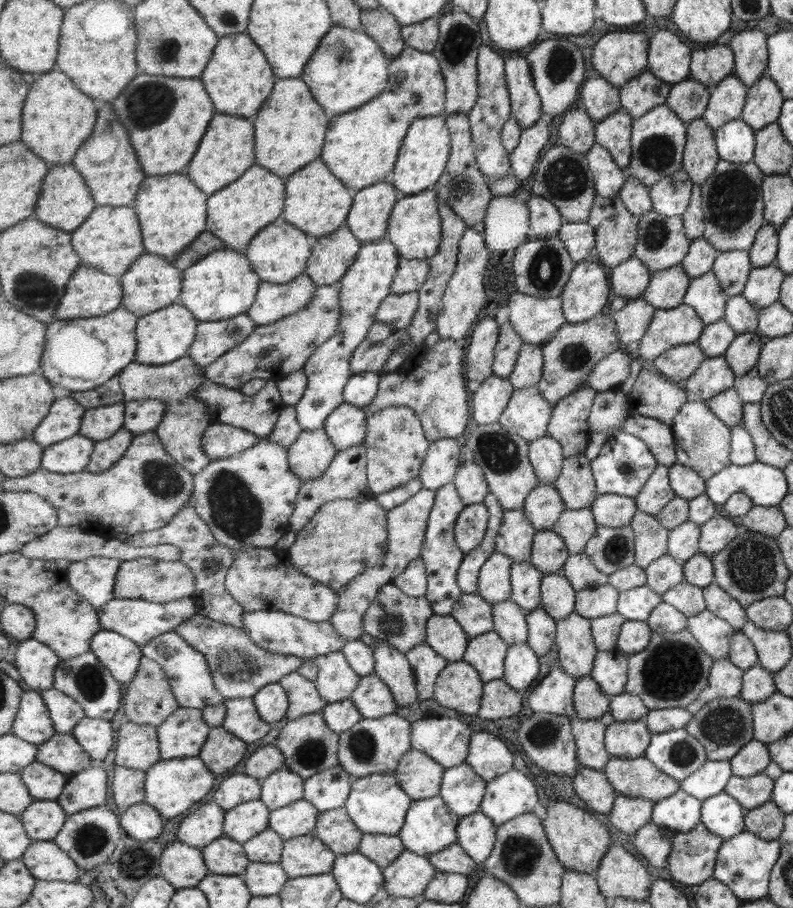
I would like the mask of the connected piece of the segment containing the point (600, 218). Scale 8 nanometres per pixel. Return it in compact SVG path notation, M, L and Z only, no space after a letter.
M600 194L594 202L594 209L591 211L588 220L591 226L595 227L598 257L605 266L615 268L622 265L635 255L636 246L639 240L640 217L635 216L627 207L621 196L605 198Z

